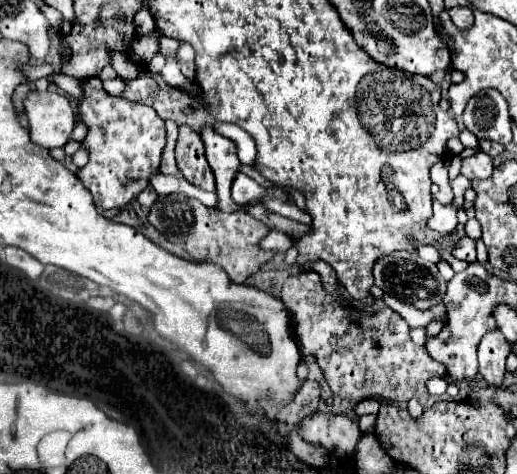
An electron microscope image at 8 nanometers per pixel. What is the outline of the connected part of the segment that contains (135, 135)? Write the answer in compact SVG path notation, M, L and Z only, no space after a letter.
M99 77L83 83L79 115L87 125L87 135L81 145L89 151L89 163L79 169L77 177L91 191L97 207L115 209L129 205L145 187L149 187L149 179L159 173L161 155L167 145L163 119L155 109L143 103L109 95Z

